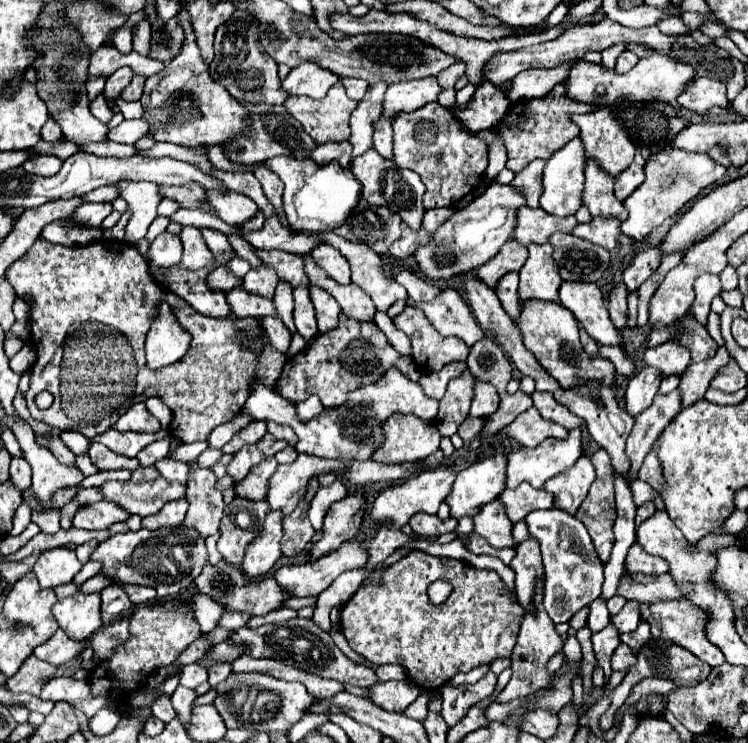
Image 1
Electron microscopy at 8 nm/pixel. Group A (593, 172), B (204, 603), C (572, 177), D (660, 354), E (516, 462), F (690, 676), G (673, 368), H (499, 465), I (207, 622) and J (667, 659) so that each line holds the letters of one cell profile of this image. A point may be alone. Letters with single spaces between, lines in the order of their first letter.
A
B I
C
D G
E
F J
H

